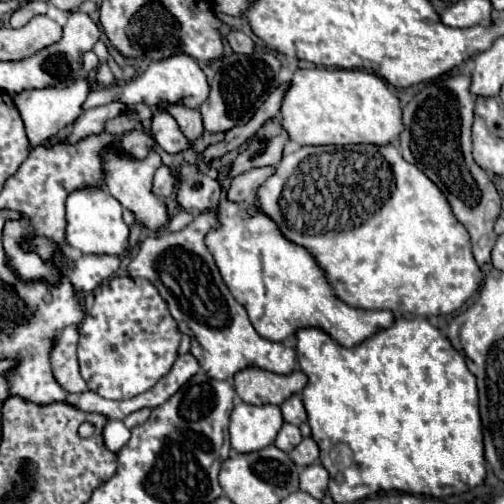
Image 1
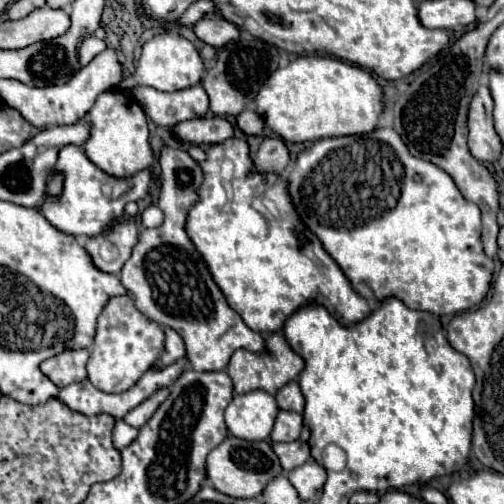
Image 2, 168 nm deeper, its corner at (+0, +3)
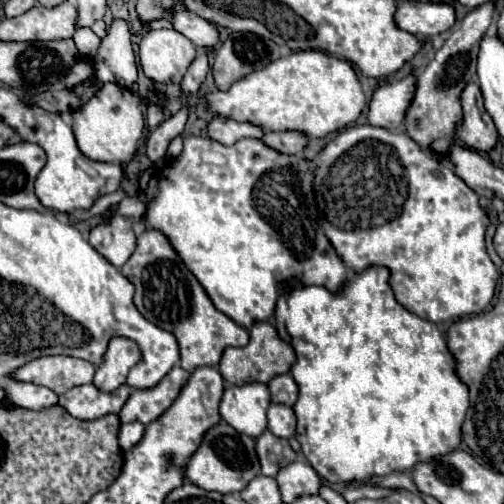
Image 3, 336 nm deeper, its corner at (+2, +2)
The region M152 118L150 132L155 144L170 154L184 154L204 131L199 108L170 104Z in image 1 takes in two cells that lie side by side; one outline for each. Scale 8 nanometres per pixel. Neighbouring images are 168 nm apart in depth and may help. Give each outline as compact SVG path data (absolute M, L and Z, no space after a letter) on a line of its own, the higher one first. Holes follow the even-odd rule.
M170 104L167 105L166 109L168 114L175 118L183 136L190 140L191 145L202 136L204 128L199 108L188 108L182 104Z
M161 109L152 118L150 132L156 145L170 154L184 154L186 149L190 148L190 140L183 136L181 128L176 123L175 118L168 114L167 109Z

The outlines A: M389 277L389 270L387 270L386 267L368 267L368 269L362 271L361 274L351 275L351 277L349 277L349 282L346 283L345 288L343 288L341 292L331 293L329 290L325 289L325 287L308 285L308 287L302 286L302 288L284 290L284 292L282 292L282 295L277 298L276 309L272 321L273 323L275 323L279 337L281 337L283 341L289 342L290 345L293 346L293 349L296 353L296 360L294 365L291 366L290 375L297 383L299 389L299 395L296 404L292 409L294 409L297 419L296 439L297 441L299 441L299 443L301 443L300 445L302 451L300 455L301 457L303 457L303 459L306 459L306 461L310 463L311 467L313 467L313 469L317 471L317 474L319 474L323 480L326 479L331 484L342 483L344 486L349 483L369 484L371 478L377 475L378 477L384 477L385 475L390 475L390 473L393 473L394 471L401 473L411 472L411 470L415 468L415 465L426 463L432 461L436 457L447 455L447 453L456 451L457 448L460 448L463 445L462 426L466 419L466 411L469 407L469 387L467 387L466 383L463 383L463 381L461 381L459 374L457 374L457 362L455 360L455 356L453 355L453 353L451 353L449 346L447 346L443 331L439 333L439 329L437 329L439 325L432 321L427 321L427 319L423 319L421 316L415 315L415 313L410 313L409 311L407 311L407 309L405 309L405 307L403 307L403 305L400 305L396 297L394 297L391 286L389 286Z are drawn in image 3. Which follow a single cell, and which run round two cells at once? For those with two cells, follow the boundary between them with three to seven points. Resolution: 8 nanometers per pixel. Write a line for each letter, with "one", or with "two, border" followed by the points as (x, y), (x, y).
A: one

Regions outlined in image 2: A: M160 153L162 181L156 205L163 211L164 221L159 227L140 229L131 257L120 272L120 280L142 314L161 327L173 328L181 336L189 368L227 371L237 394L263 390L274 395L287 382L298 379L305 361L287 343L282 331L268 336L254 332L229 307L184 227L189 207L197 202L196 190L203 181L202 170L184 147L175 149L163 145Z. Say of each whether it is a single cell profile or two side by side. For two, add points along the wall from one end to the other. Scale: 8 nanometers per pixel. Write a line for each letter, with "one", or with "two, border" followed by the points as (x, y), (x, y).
A: two, border (265, 336), (264, 348), (261, 351), (237, 349), (230, 356), (225, 369)

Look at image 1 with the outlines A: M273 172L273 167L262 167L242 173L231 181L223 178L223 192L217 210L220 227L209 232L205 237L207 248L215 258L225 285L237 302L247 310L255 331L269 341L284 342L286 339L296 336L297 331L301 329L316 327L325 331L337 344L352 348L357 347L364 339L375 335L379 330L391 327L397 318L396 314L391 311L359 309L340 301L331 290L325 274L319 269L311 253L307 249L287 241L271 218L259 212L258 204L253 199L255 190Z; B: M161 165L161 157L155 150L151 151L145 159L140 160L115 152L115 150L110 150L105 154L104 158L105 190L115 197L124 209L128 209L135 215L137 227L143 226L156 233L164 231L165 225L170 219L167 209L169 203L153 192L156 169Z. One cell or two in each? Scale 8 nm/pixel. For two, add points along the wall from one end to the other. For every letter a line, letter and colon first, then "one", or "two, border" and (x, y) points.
A: two, border (231, 181), (225, 191), (225, 197), (228, 200), (243, 204), (249, 202), (252, 198)
B: one

